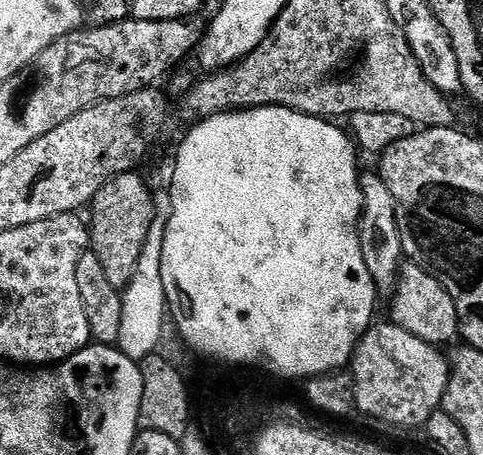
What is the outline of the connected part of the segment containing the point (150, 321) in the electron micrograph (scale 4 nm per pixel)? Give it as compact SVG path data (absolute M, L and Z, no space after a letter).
M155 211L154 221L148 230L148 238L144 242L144 250L140 254L140 262L136 262L136 274L132 274L130 285L121 289L122 316L120 338L116 347L130 360L141 362L155 355L159 351L158 343L162 340L162 331L165 330L166 324L168 328L166 291L162 281L162 251L167 219L165 211Z

